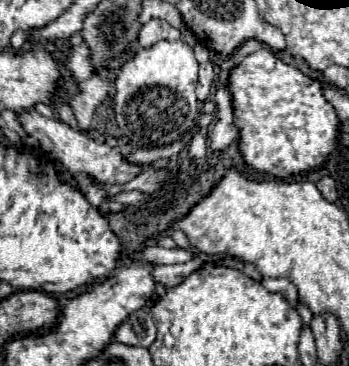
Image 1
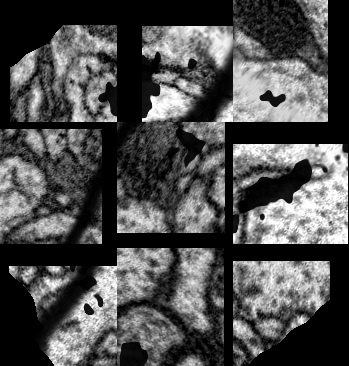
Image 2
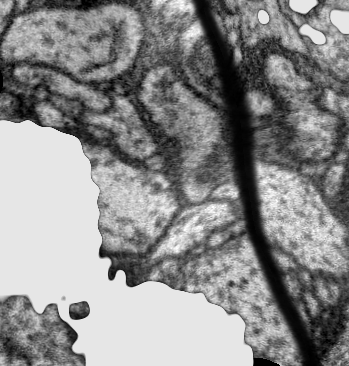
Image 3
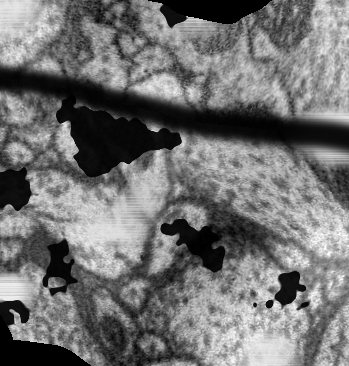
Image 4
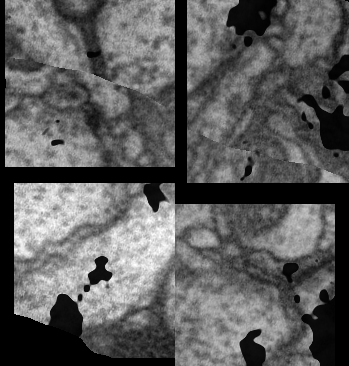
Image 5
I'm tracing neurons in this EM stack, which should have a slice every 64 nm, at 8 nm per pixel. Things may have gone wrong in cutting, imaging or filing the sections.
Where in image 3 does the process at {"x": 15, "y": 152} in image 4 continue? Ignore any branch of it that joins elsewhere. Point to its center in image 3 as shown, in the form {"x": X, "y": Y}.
{"x": 51, "y": 117}

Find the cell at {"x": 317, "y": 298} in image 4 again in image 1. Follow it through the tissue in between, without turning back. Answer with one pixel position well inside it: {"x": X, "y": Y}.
{"x": 308, "y": 352}

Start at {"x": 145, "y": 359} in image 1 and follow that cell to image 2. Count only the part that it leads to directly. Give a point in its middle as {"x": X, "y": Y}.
{"x": 237, "y": 346}

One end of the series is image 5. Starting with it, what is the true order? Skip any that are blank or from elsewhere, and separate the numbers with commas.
5, 1, 2, 3, 4

